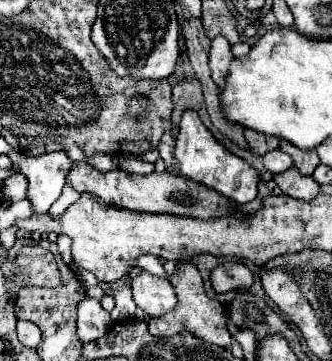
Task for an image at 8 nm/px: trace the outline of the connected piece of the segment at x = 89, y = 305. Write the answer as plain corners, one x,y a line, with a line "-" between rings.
83,299
77,305
77,339
87,343
103,337
111,327
109,313
99,305
97,299

